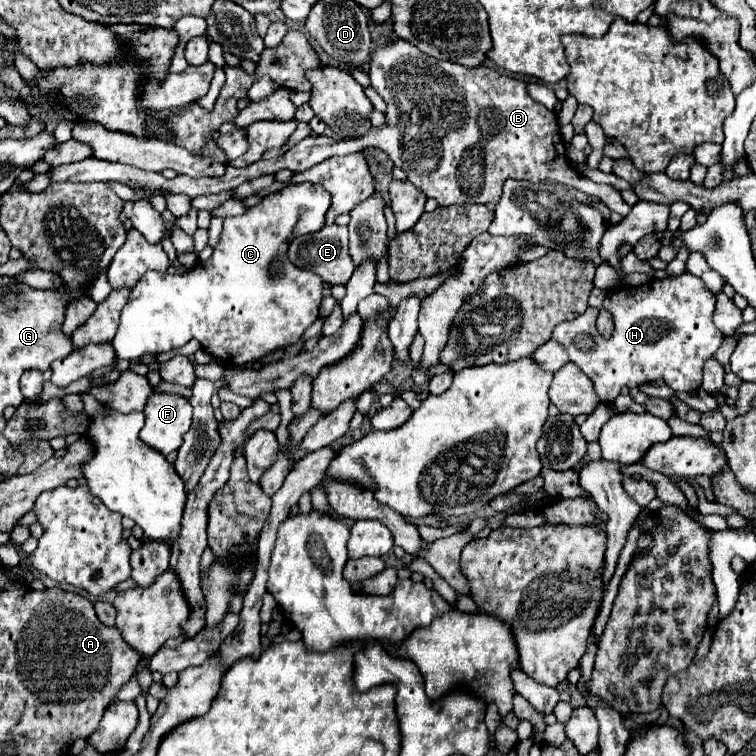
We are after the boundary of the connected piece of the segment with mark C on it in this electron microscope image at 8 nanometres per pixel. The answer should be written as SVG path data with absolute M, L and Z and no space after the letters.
M300 182L288 184L280 192L268 194L260 204L248 208L242 216L226 218L220 244L206 262L198 262L184 276L168 272L148 272L132 288L130 300L122 310L118 332L112 340L118 358L134 360L144 354L168 352L184 346L190 338L200 340L202 348L224 364L242 366L246 362L260 360L262 354L276 350L278 346L290 346L300 340L304 330L318 320L318 308L322 302L324 282L314 272L302 272L288 256L288 242L300 234L318 232L324 226L324 214L330 208L330 192L318 184Z

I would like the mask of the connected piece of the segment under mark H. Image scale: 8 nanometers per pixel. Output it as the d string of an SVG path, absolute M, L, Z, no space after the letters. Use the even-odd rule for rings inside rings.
M686 272L682 276L652 280L638 288L622 284L608 290L604 310L608 310L614 318L610 338L602 338L596 330L596 308L588 308L572 322L562 322L552 332L552 340L560 342L560 346L568 350L570 360L592 380L600 402L610 404L624 386L634 388L652 380L664 380L674 392L692 392L700 388L704 360L716 354L724 336L712 322L712 292L698 276ZM578 332L590 332L596 340L592 354L576 350L572 340Z

